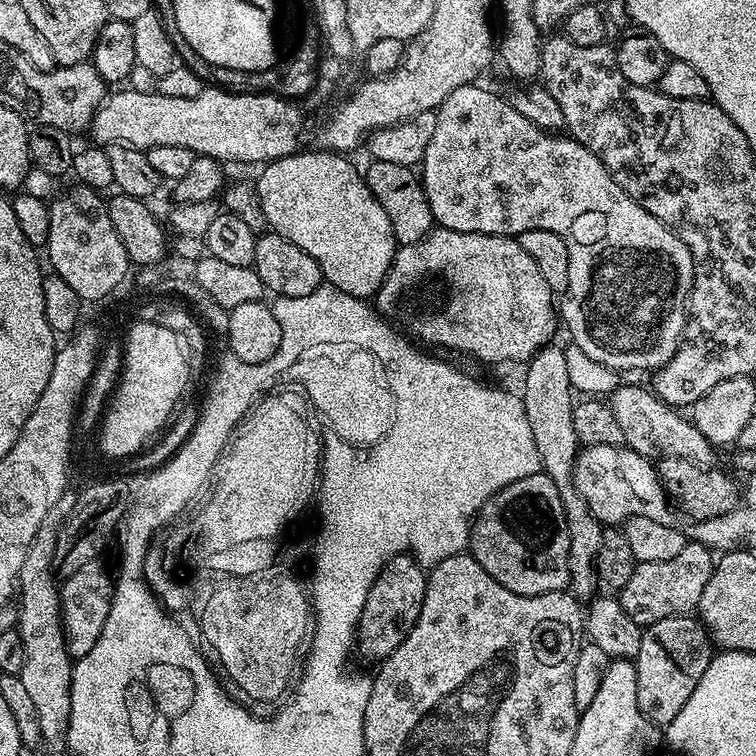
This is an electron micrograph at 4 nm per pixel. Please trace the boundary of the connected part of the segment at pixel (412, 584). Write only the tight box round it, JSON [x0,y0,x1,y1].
[354,554,427,662]

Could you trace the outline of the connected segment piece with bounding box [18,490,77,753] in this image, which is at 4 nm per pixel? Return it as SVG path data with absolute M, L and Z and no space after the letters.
M69 490L54 502L50 514L42 518L42 526L38 526L38 534L34 534L34 542L26 554L26 562L22 562L22 570L18 577L18 631L22 638L24 661L20 678L26 691L38 710L39 725L44 735L43 747L52 752L64 752L66 737L70 726L70 690L72 689L72 665L74 658L68 653L62 614L60 613L60 584L58 573L54 567L56 559L54 550L58 542L60 528L64 517L74 510L77 493Z

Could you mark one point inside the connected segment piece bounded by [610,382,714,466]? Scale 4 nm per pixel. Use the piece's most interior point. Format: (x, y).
(652, 428)

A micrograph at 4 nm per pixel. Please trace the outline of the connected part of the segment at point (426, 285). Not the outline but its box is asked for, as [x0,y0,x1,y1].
[374,226,558,365]

